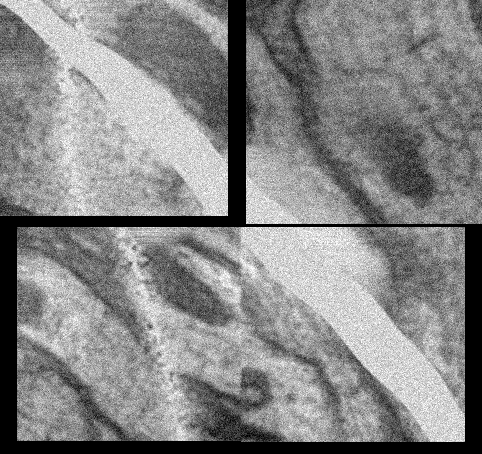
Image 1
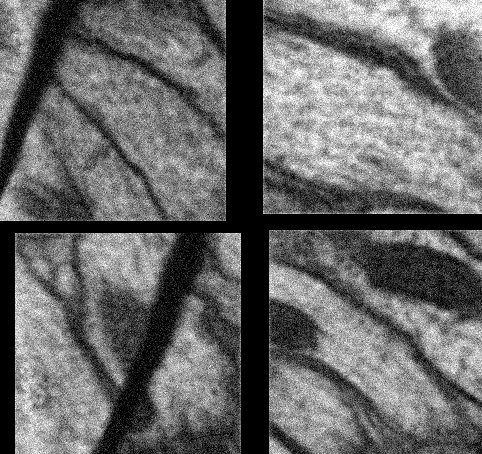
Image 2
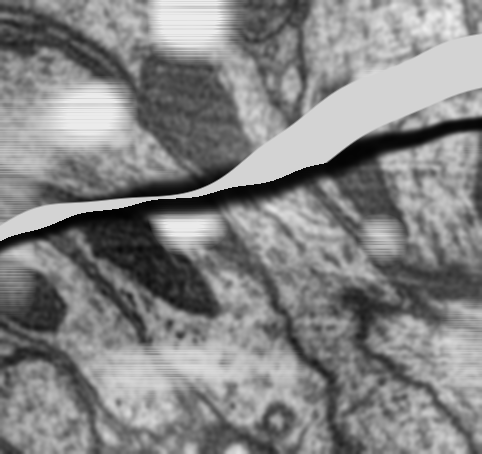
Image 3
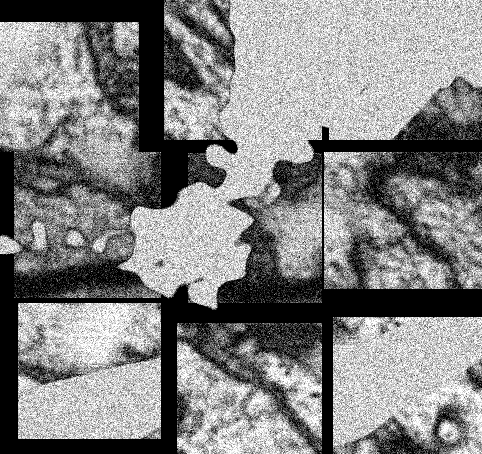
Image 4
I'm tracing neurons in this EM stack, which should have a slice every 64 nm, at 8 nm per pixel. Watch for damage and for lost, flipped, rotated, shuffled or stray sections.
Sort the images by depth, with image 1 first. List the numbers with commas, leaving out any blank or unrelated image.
1, 4, 3, 2

